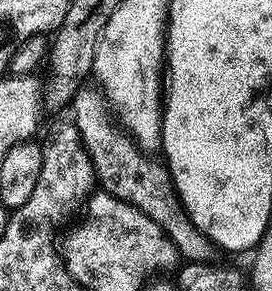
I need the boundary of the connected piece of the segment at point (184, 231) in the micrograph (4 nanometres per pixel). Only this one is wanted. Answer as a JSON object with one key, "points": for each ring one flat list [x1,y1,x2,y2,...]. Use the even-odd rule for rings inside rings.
{"points":[[81,86,70,104,74,130,92,163,92,173,99,190,107,195,118,197,118,201,126,201,134,205,154,225,164,230,172,240,179,258,190,263,207,263,213,258,214,249,204,235,200,234,183,215,178,204,176,192,172,189,172,179,168,176,168,168,163,162,152,160,153,156,145,151,118,122,103,91,95,86]]}

